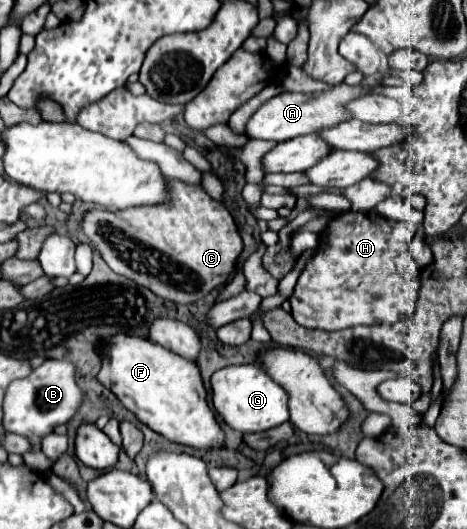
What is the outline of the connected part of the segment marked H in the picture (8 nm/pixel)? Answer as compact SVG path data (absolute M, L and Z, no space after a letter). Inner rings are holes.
M342 211L320 233L318 253L302 271L290 295L292 317L298 325L336 331L356 325L396 323L414 313L420 267L410 255L398 223L370 213L374 211Z

